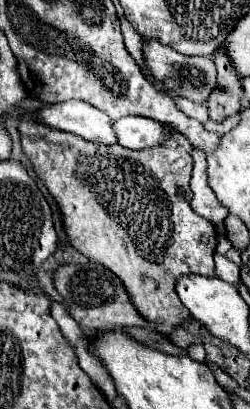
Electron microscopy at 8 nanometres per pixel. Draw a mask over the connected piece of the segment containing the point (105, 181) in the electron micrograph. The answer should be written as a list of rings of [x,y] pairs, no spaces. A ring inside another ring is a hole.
[[[29,114],[21,118],[19,134],[23,154],[33,164],[37,178],[47,186],[49,194],[53,196],[61,212],[63,228],[71,246],[81,254],[85,254],[87,258],[109,268],[123,282],[127,294],[131,294],[131,300],[135,302],[135,308],[143,314],[149,326],[161,336],[171,338],[171,332],[191,318],[189,310],[183,308],[175,292],[175,282],[185,274],[215,276],[213,264],[213,254],[217,246],[215,226],[207,218],[193,212],[189,204],[191,202],[189,180],[193,170],[193,158],[191,144],[187,142],[187,138],[183,138],[179,130],[173,130],[171,136],[159,146],[129,150],[117,144],[115,146],[93,144],[83,138],[77,138],[75,134],[51,130],[43,124],[33,122]],[[177,188],[185,192],[185,198],[177,196]]]

